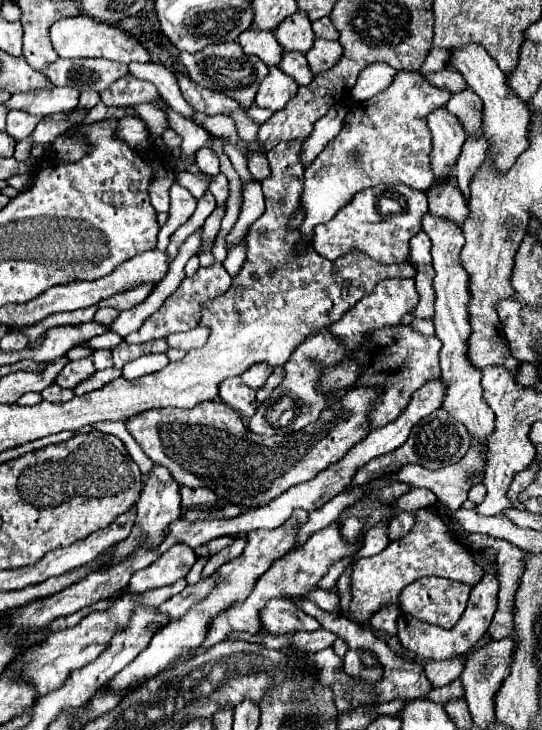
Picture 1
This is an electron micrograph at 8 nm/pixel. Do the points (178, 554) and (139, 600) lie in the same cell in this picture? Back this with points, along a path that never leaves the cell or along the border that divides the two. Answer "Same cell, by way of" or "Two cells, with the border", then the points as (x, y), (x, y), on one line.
Two cells, with the border (129, 593), (139, 594), (147, 592), (151, 589), (163, 588), (167, 585), (175, 584), (177, 581), (179, 581), (179, 579), (185, 578)

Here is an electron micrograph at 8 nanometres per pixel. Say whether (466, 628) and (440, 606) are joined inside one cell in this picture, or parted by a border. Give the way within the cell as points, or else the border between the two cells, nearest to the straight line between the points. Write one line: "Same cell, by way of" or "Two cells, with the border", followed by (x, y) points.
Two cells, with the border (401, 613), (410, 615), (429, 625), (442, 627), (444, 630), (452, 629), (460, 621), (467, 608), (472, 586)

